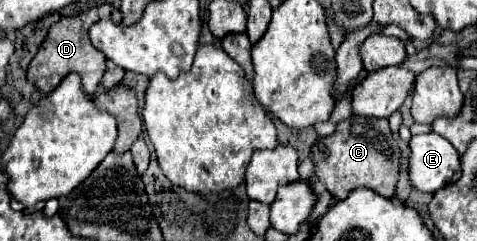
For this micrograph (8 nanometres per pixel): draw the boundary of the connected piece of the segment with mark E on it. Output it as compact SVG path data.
M412 136L410 150L410 180L416 190L436 192L460 178L460 154L444 136Z

